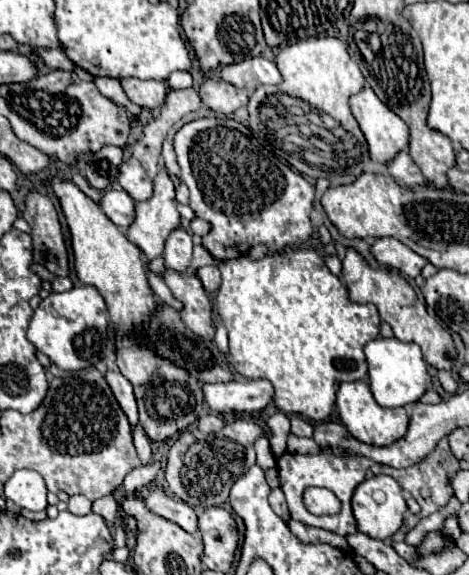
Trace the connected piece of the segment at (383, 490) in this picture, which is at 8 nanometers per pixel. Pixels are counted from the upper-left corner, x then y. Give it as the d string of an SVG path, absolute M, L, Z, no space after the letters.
M373 475L373 477L365 479L363 483L359 483L353 493L351 507L353 507L353 515L357 519L357 529L361 533L365 533L373 539L381 539L381 541L387 541L393 537L393 533L397 533L397 529L403 523L403 513L407 511L405 499L401 495L401 487L389 475Z

